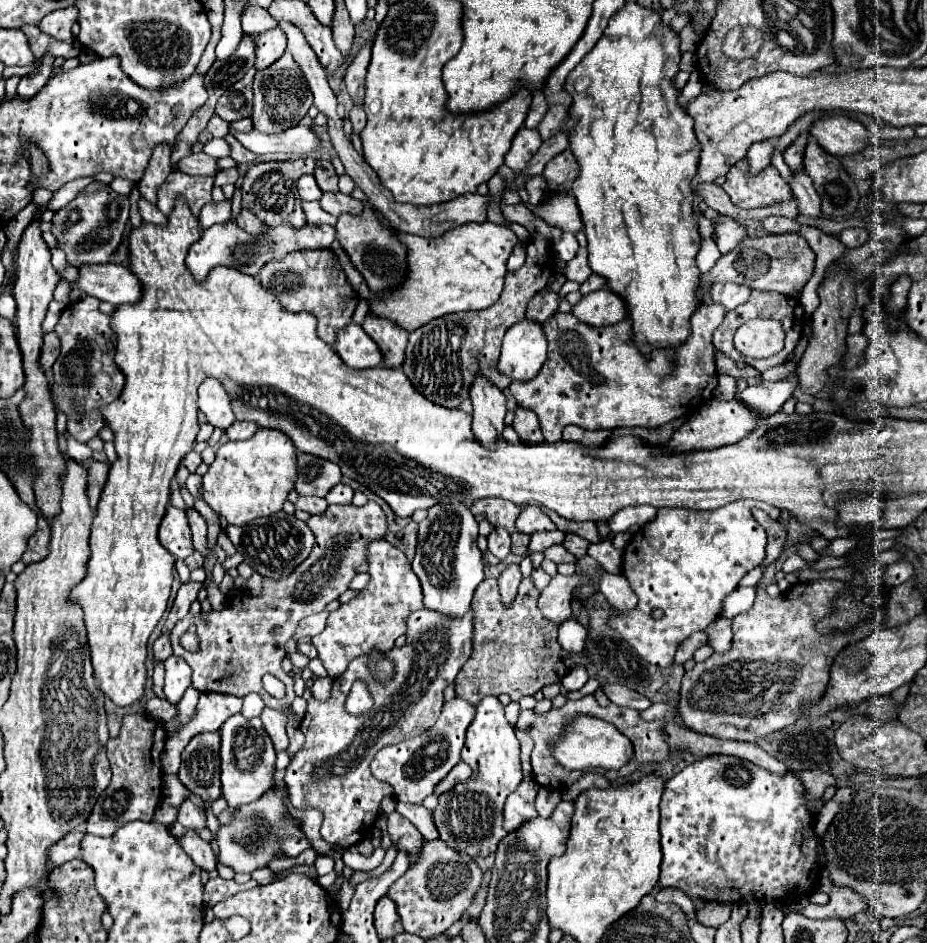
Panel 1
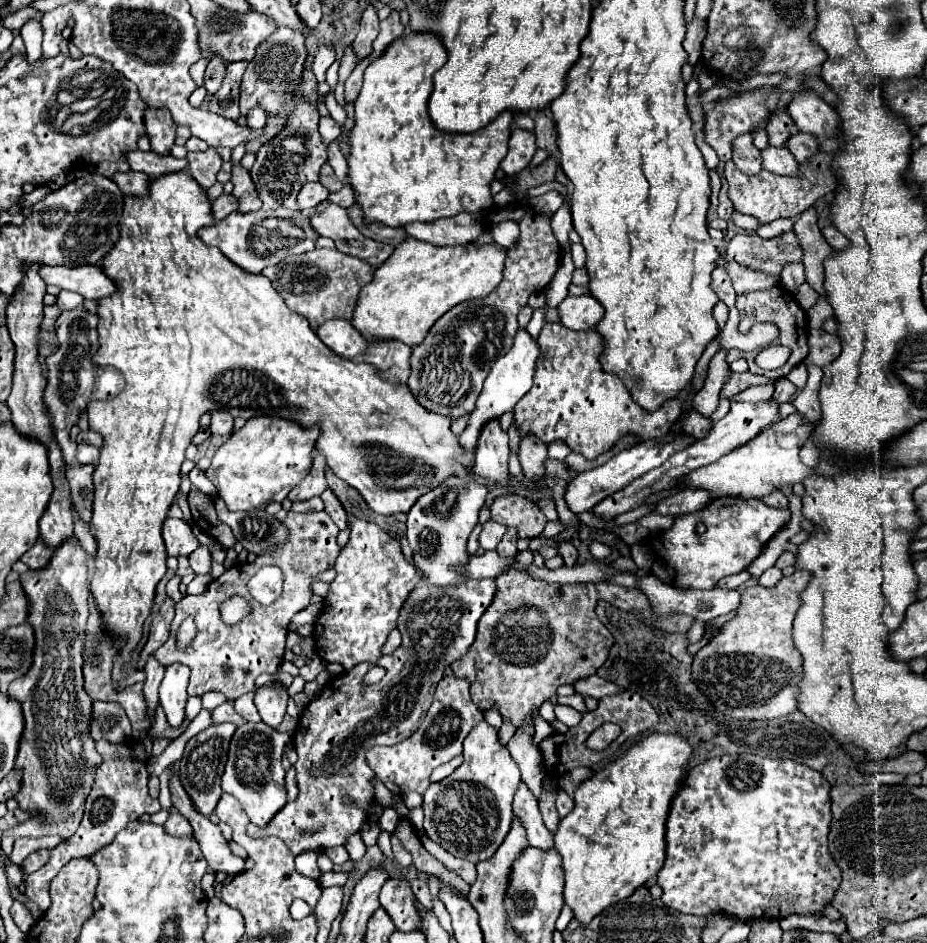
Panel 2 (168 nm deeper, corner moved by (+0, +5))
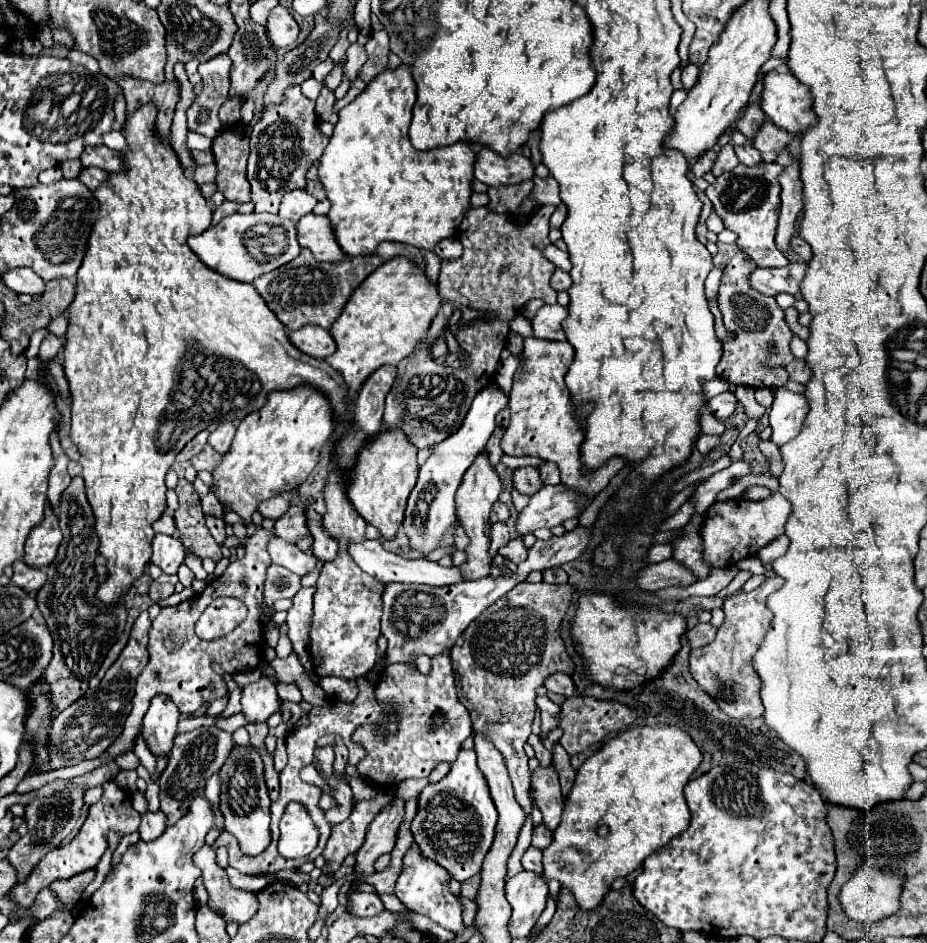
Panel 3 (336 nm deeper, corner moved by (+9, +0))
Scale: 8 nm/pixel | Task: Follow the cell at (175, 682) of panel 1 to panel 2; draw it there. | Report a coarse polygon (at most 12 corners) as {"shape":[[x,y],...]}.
{"shape":[[165,669],[159,701],[171,727],[183,723],[191,669]]}

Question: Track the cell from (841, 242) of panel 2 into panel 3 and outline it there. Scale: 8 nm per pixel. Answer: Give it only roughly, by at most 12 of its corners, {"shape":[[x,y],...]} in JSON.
{"shape":[[802,238],[790,240],[790,248],[782,250],[788,262],[808,262],[810,246]]}

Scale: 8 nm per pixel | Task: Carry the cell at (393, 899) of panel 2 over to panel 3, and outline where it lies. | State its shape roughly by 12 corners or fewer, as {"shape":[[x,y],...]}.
{"shape":[[350,892],[346,910],[376,916],[384,910],[376,892]]}

